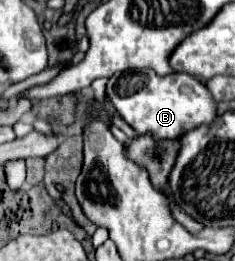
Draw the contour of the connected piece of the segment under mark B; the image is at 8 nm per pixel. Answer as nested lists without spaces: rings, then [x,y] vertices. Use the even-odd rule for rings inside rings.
[[[152,70],[120,72],[108,80],[106,94],[118,114],[138,132],[150,134],[156,140],[178,140],[182,134],[210,124],[216,118],[216,100],[210,90],[190,74],[178,72],[158,78]]]

